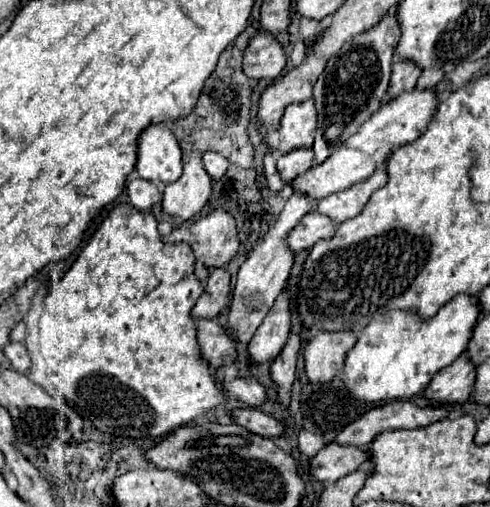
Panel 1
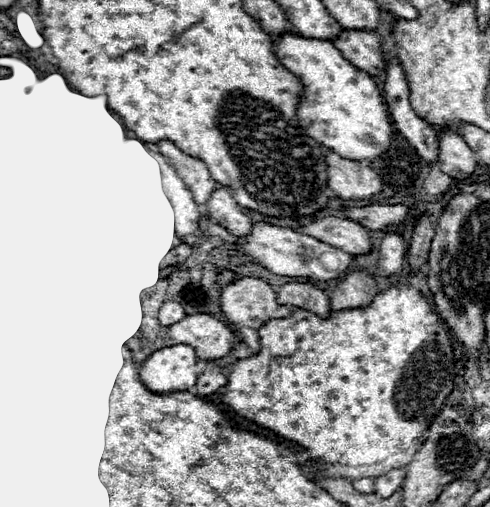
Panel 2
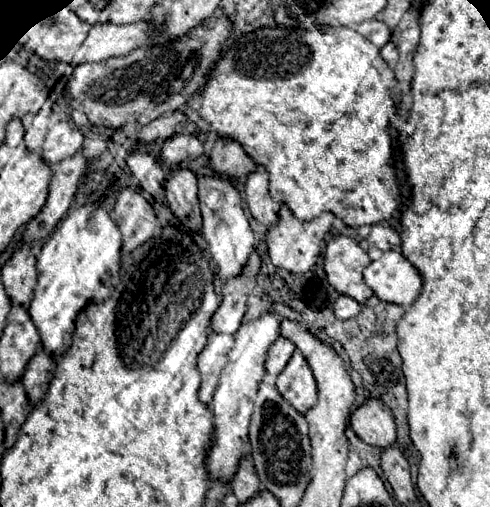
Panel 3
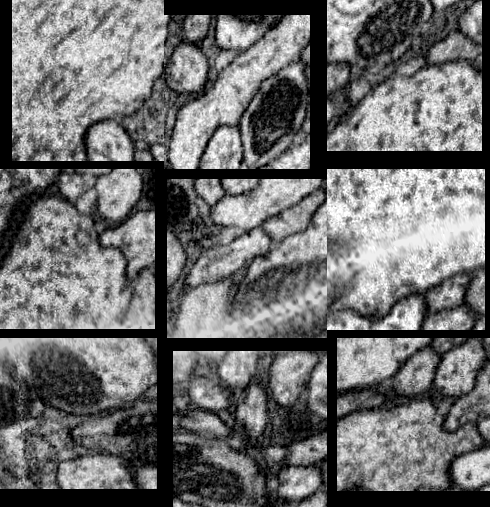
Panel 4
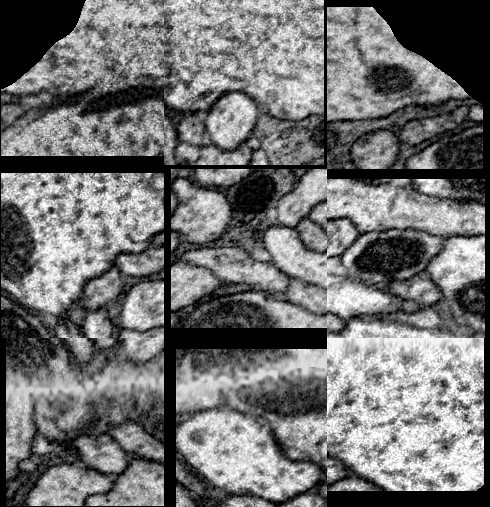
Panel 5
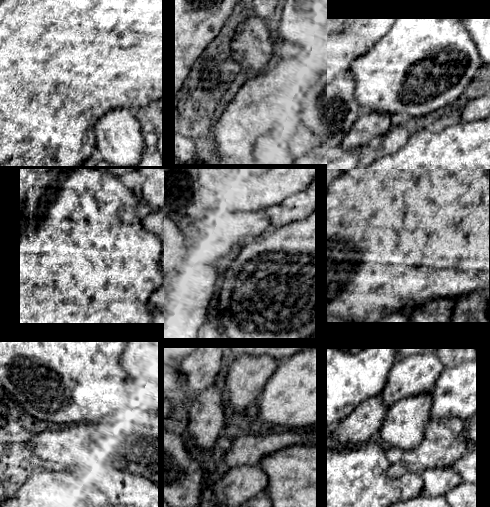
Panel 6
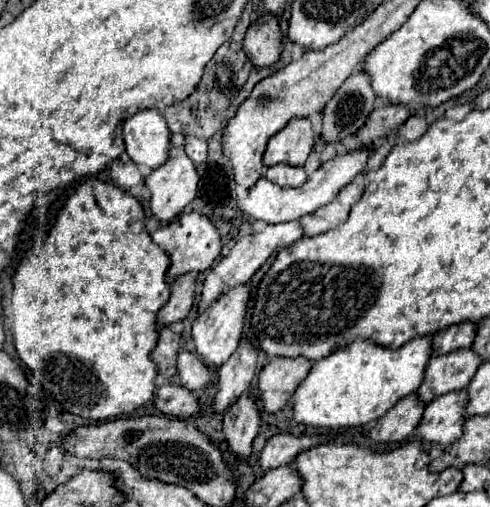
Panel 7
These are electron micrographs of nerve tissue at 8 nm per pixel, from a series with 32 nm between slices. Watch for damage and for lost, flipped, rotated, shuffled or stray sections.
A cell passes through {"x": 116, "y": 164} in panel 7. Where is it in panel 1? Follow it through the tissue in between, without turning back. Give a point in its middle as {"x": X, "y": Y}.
{"x": 141, "y": 193}

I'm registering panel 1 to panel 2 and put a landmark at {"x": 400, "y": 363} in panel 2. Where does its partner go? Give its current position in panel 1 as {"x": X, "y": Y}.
{"x": 133, "y": 382}

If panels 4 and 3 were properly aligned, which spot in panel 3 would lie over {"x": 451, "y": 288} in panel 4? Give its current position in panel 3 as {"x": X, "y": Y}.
{"x": 40, "y": 376}

